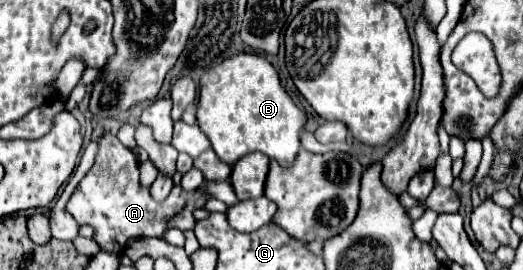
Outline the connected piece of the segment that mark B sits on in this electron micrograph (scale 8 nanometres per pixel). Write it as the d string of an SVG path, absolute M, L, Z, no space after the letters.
M238 53L202 75L196 117L214 153L228 165L254 151L276 159L284 167L292 165L300 149L300 131L308 121L306 113L294 105L280 85L272 63L254 53Z

